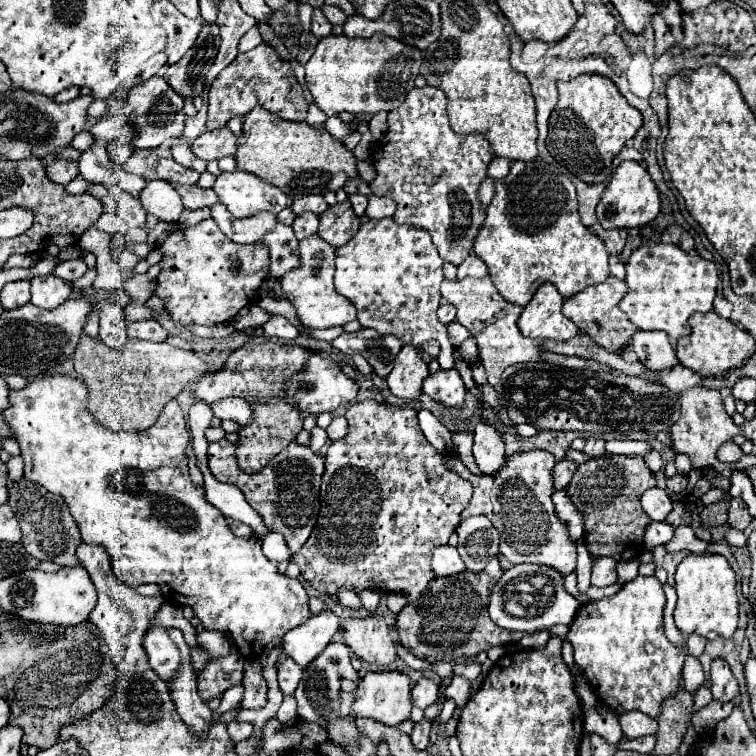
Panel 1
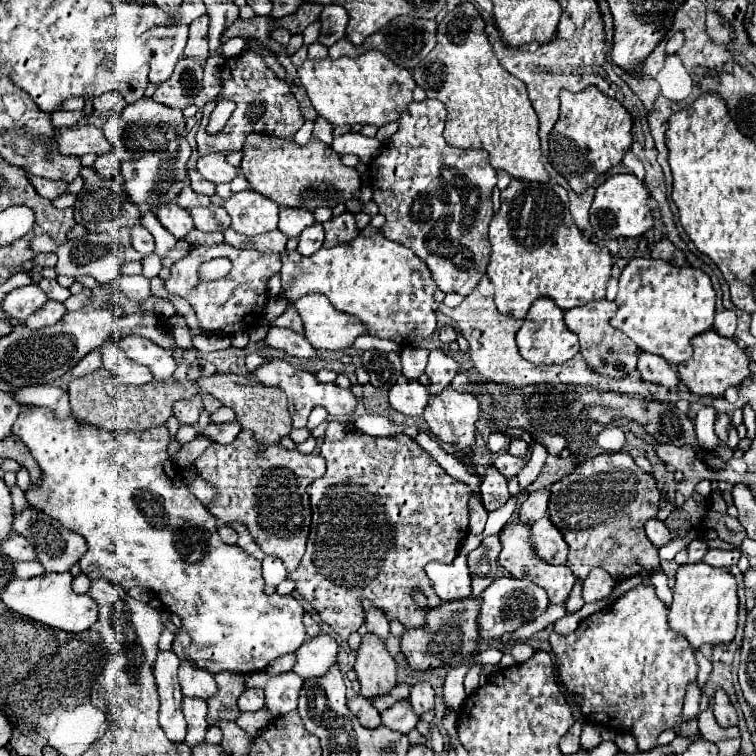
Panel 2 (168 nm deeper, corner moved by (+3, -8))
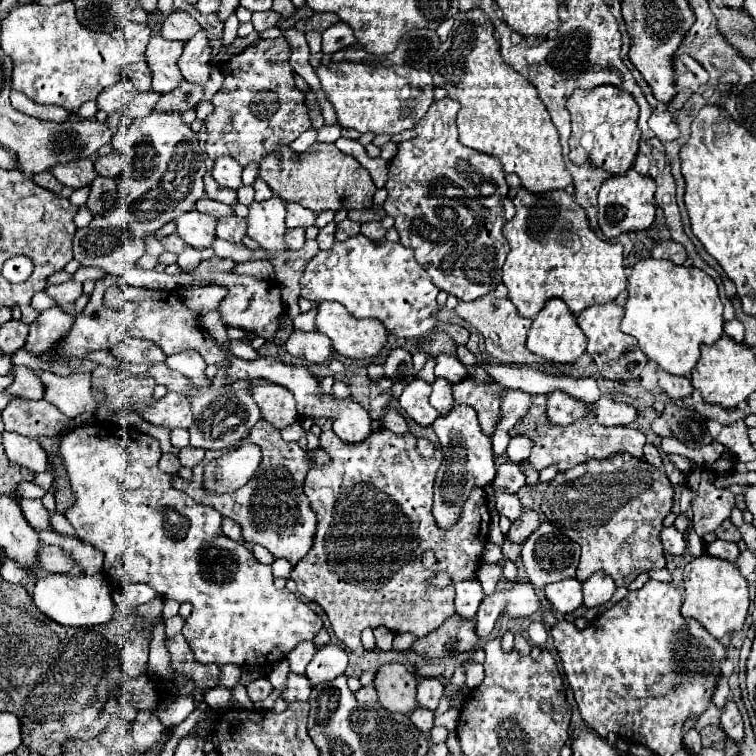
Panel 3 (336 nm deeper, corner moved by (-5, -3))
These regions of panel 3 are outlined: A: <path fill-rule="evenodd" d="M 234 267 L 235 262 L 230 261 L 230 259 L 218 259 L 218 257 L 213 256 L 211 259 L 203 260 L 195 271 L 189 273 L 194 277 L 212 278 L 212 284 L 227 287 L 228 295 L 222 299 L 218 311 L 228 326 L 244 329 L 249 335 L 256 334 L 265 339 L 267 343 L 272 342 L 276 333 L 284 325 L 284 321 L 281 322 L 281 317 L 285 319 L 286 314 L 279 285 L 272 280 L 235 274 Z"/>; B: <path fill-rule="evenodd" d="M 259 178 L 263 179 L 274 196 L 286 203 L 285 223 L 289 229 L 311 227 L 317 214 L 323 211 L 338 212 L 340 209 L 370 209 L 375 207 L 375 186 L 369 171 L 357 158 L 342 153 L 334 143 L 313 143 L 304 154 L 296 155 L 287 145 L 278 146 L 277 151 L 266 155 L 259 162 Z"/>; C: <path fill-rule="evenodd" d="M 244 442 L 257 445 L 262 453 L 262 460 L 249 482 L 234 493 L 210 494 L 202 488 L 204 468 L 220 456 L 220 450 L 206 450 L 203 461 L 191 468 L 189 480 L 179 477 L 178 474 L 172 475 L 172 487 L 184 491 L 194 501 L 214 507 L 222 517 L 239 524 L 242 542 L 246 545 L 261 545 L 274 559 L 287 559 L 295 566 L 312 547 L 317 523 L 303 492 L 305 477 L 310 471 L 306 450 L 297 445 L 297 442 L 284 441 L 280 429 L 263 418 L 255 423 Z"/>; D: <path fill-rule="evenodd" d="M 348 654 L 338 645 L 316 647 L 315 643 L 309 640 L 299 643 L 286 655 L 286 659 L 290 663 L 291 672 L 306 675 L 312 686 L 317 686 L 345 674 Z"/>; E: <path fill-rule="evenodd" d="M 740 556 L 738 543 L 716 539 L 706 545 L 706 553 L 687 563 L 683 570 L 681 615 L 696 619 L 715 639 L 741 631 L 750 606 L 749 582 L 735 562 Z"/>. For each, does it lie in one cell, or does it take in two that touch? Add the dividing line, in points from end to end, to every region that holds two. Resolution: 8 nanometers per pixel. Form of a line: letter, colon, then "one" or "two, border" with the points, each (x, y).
A: one
B: two, border (286, 204), (288, 202), (296, 202), (316, 214)
C: one
D: two, border (318, 647), (306, 664), (304, 673)
E: two, border (705, 553), (725, 560), (731, 560), (734, 563)

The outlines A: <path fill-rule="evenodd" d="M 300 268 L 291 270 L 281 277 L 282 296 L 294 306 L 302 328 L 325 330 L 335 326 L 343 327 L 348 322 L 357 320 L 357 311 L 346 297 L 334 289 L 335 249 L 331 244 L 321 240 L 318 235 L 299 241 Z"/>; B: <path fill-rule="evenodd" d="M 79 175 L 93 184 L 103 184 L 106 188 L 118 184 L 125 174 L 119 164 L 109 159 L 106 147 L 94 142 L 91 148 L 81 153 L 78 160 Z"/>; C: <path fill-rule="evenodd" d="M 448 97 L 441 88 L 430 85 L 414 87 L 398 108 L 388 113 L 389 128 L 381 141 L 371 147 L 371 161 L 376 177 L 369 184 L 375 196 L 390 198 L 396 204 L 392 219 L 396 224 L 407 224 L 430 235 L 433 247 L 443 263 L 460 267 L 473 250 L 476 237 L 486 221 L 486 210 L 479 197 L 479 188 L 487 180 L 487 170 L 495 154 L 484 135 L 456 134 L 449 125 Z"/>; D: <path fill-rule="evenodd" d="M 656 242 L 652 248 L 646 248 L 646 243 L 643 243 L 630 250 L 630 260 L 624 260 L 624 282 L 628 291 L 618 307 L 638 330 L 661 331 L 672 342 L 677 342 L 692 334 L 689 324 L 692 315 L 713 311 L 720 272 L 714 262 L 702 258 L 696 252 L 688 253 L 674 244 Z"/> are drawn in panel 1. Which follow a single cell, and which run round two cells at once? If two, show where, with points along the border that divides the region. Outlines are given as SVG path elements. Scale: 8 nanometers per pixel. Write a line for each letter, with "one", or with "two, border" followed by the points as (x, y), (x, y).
A: one
B: one
C: one
D: one

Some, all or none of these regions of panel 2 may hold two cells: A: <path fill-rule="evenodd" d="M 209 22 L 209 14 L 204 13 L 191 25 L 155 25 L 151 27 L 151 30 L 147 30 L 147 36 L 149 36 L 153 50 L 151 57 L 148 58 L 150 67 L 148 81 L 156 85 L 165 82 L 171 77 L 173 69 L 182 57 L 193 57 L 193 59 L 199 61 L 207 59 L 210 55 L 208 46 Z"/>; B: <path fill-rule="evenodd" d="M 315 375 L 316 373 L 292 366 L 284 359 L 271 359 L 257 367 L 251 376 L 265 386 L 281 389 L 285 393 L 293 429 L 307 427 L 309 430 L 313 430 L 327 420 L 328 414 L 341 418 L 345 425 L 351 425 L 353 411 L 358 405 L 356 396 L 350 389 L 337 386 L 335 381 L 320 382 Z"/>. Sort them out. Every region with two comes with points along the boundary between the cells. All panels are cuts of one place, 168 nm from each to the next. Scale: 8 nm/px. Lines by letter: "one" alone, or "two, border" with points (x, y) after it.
A: two, border (190, 25), (188, 40), (183, 50), (184, 56)
B: two, border (328, 413), (322, 406), (316, 406), (309, 413), (306, 426)

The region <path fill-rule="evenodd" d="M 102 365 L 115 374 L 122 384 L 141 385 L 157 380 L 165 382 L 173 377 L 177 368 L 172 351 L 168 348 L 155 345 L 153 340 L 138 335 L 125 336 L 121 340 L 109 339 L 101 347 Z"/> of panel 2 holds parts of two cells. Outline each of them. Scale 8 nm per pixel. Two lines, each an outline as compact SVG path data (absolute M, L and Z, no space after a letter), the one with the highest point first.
M138 335L121 338L118 347L130 360L149 368L157 382L165 382L173 377L177 364L168 348L155 345L153 340Z
M109 339L101 347L102 365L115 374L122 384L141 385L154 380L153 374L145 365L137 364L118 347L117 339Z

